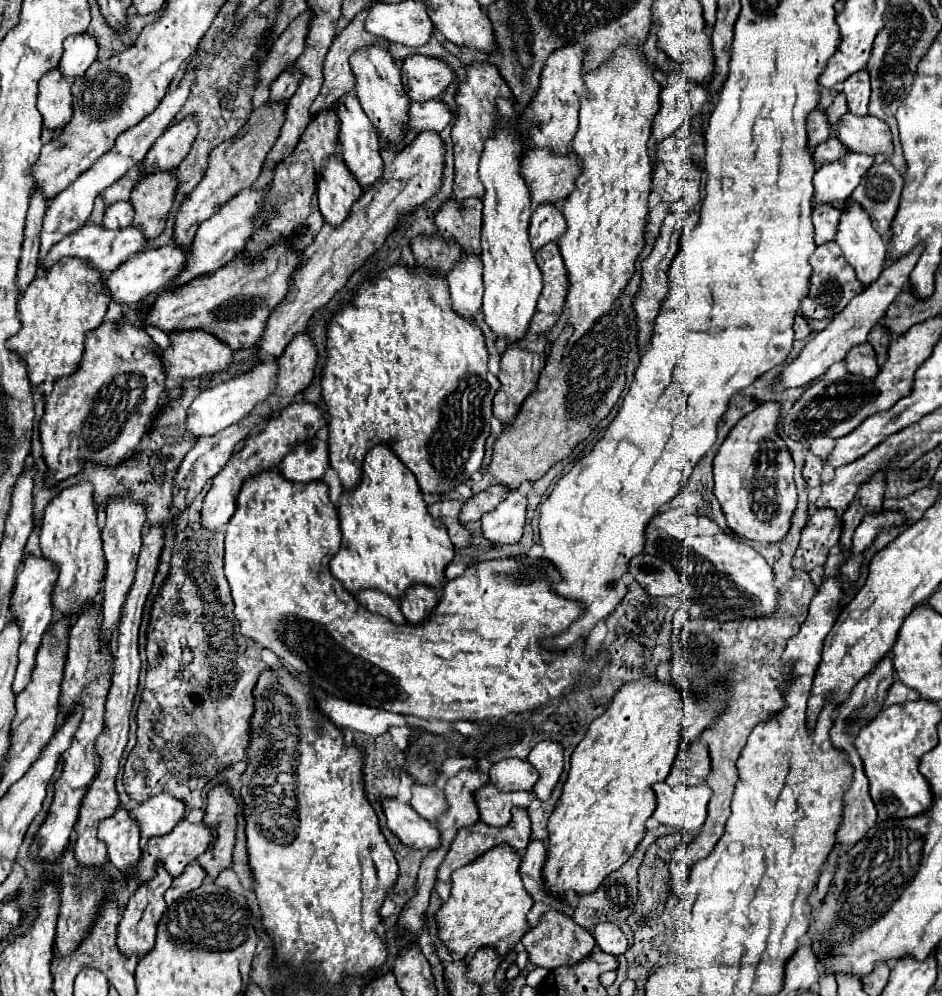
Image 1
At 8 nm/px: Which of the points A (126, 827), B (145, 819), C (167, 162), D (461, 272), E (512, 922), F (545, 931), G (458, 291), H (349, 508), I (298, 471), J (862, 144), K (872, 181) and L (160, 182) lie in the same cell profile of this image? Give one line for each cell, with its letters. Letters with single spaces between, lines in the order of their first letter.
A
B
C
D G
E
F
H
I
J
K
L

